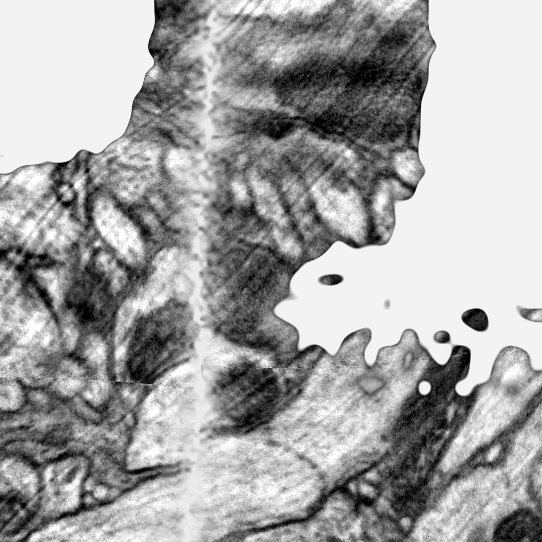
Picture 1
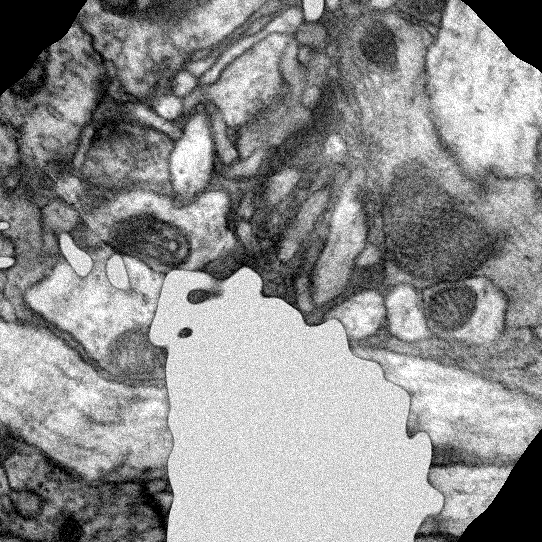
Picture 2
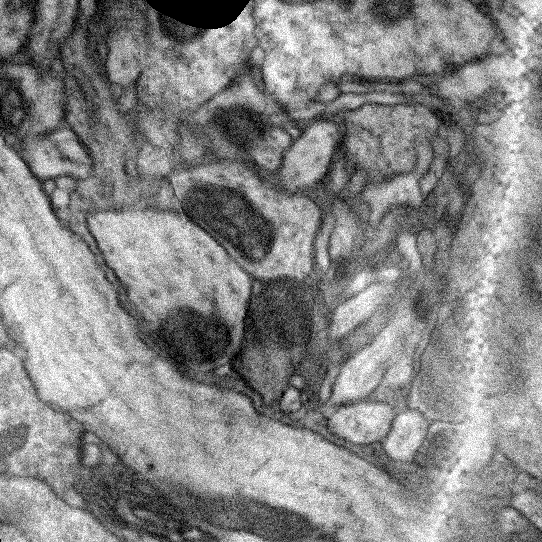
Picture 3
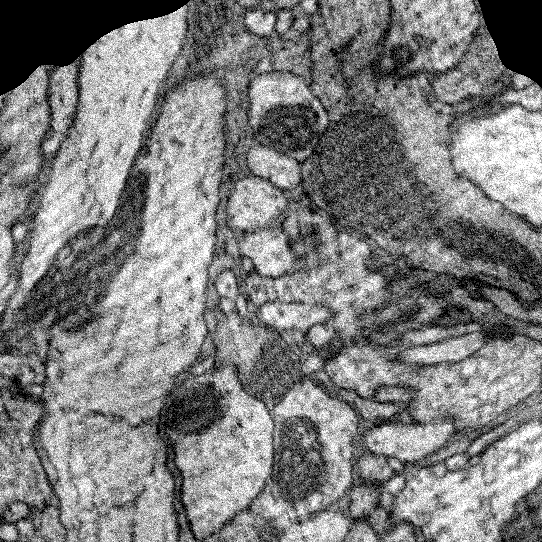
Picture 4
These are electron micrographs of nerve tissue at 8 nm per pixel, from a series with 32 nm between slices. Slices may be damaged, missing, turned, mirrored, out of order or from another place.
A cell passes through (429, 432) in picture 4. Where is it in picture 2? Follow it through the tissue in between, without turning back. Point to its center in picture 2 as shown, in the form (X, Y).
(191, 163)

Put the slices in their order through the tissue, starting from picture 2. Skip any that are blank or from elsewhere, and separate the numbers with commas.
2, 3, 1, 4

